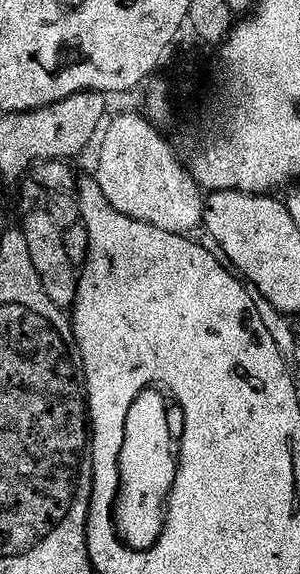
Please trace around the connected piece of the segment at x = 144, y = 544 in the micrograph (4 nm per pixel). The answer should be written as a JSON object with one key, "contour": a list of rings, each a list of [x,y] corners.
{"contour":[[[153,387],[144,389],[136,394],[130,401],[129,409],[125,409],[125,421],[121,421],[121,449],[117,449],[117,486],[115,492],[109,496],[107,503],[107,531],[112,532],[112,538],[118,540],[121,547],[128,553],[150,552],[165,536],[165,532],[171,528],[171,519],[175,519],[177,500],[181,494],[181,486],[186,484],[183,479],[183,458],[181,449],[194,440],[192,435],[175,435],[171,431],[171,415],[163,411],[163,399],[161,396],[153,396]]]}

